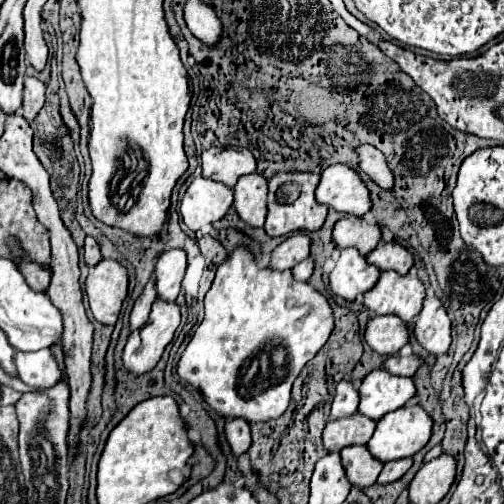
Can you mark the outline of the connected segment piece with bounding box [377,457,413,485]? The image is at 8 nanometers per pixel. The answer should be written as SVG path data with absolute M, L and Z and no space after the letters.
M409 457L409 459L387 461L387 463L383 465L383 471L381 471L379 477L377 477L377 483L387 485L387 483L393 483L393 481L401 479L401 477L411 469L411 465L413 465L413 459L411 459L411 457Z

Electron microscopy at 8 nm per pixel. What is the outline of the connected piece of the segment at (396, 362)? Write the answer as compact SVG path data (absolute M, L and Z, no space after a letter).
M397 353L391 355L383 363L383 367L389 369L389 373L393 371L395 375L405 375L405 377L413 377L421 365L423 365L423 359L419 355L407 355L407 357L403 357L403 355L397 355Z

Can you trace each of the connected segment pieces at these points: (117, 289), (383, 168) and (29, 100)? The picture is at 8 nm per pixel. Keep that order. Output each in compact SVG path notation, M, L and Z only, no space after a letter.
M103 259L97 263L87 277L87 295L93 317L103 325L115 325L127 289L129 275L119 261Z
M361 145L357 149L359 153L359 167L383 189L393 189L393 171L389 169L385 157L381 151L373 149L371 145Z
M27 77L25 79L25 91L23 91L23 107L21 107L21 115L27 121L33 121L35 115L39 113L39 109L45 103L45 85L43 81L35 79L35 77Z

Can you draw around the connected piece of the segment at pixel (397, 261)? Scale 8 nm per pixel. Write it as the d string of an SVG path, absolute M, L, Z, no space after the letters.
M379 243L377 249L367 255L367 261L377 265L381 271L393 269L401 275L409 273L413 267L413 255L399 243Z

